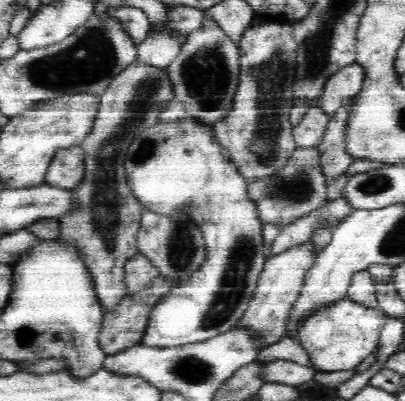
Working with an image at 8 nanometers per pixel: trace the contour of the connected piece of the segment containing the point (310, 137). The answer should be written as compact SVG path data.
M310 108L293 128L293 138L300 147L316 147L322 141L330 116L322 108Z

